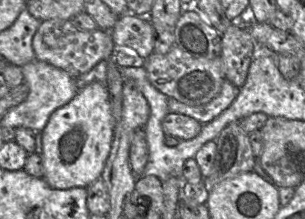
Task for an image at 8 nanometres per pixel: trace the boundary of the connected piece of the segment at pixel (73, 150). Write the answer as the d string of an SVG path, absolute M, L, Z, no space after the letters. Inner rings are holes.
M104 83L80 88L71 101L56 109L41 131L43 179L53 189L87 188L100 179L111 150L115 121Z

